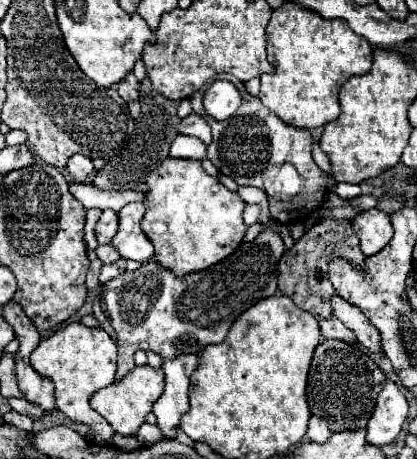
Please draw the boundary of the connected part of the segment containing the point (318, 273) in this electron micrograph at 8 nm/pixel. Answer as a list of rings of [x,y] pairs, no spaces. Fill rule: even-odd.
[[[323,220],[315,224],[311,230],[307,230],[291,250],[287,250],[279,260],[277,280],[279,280],[279,292],[289,296],[301,310],[317,316],[317,318],[329,318],[333,316],[331,298],[337,294],[335,288],[329,282],[329,262],[335,258],[349,260],[355,268],[365,268],[365,254],[359,248],[357,234],[353,232],[351,224],[341,220]]]

